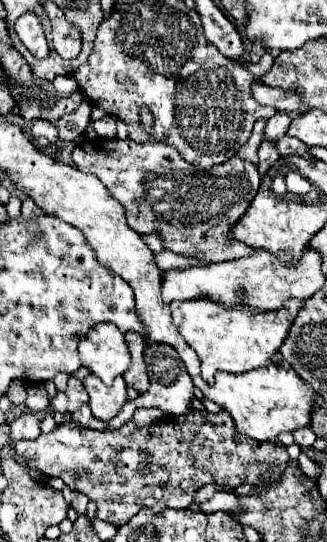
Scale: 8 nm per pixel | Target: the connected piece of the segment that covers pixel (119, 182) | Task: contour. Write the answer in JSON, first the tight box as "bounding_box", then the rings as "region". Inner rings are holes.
{"bounding_box":[72,138,260,262],"region":[[[102,138],[102,140],[82,142],[74,148],[72,160],[82,172],[88,172],[100,178],[100,182],[110,190],[110,194],[126,208],[128,226],[134,232],[158,234],[166,250],[172,250],[176,254],[198,256],[206,262],[226,262],[226,260],[238,260],[238,258],[246,258],[254,254],[252,246],[244,242],[236,242],[232,238],[232,228],[246,214],[246,208],[250,206],[250,202],[254,200],[260,188],[260,174],[254,164],[244,162],[238,156],[232,156],[224,164],[202,170],[188,164],[174,146],[166,146],[158,142],[138,144],[130,138],[126,140]]]}

